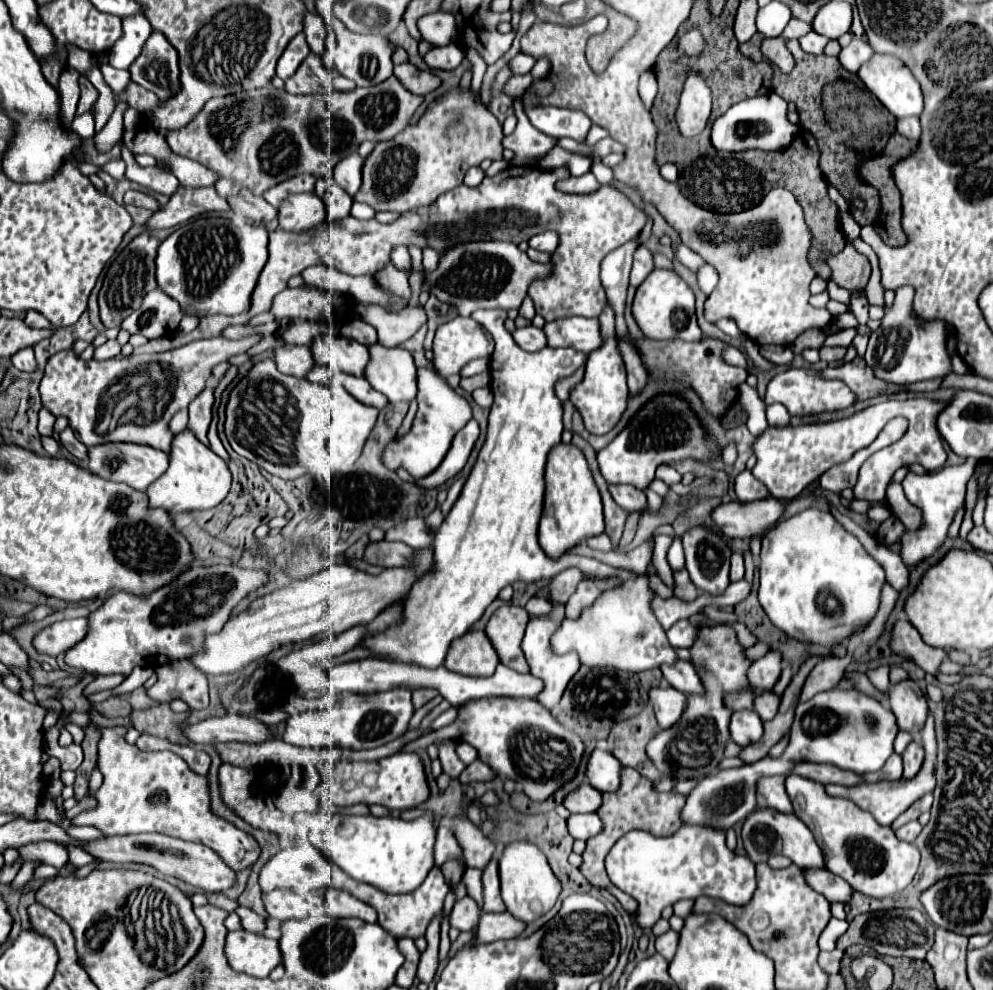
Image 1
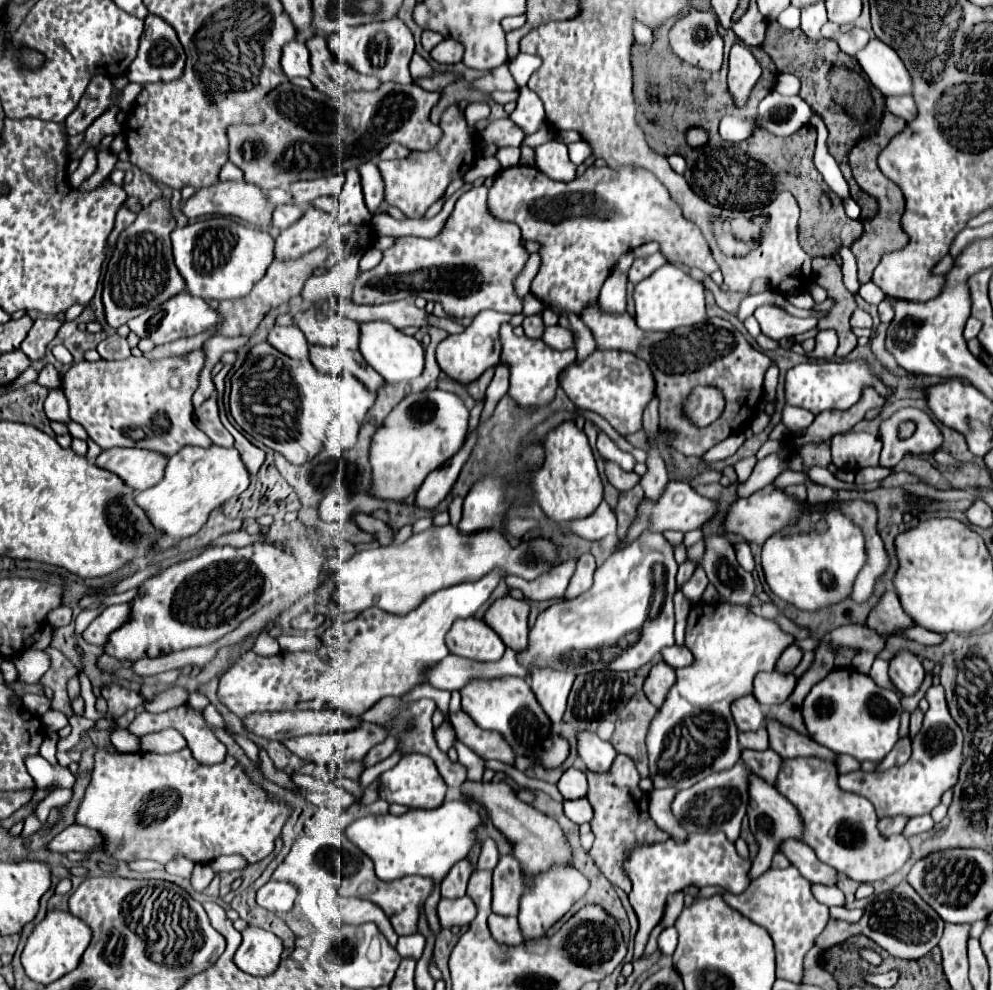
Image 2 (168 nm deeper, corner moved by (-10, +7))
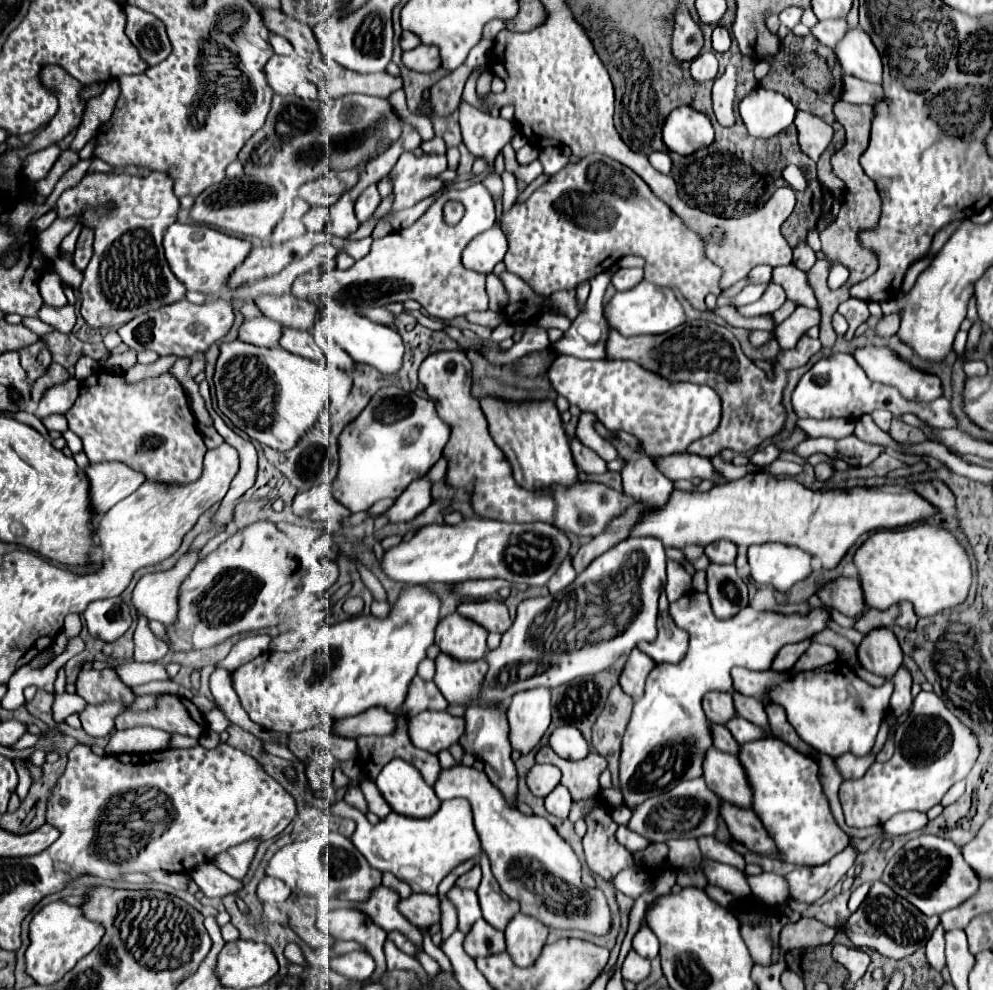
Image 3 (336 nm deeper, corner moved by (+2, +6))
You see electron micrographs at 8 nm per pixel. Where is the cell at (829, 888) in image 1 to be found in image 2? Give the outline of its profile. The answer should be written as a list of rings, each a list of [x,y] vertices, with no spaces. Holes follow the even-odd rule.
[[[787,839],[783,843],[783,853],[793,867],[799,869],[799,873],[811,881],[811,883],[821,883],[821,885],[835,885],[837,883],[837,871],[833,867],[827,867],[825,863],[819,863],[815,851],[805,845],[803,841]]]

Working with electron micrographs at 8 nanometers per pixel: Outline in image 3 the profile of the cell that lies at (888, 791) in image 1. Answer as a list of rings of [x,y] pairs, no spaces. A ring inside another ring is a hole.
[[[935,692],[917,694],[907,720],[899,726],[899,730],[895,734],[895,746],[897,746],[897,750],[889,762],[873,764],[867,770],[867,774],[859,780],[843,780],[843,784],[839,788],[839,800],[843,806],[847,826],[851,826],[851,828],[881,826],[899,812],[907,812],[907,810],[927,812],[929,808],[933,808],[935,804],[941,802],[943,794],[955,782],[963,780],[969,774],[971,764],[975,762],[975,756],[977,756],[977,740],[975,740],[973,732],[947,710],[943,700]]]

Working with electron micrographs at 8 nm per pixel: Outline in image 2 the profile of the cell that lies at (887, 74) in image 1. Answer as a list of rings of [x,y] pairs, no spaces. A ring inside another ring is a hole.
[[[873,37],[855,59],[883,95],[911,95],[911,77],[907,69],[899,55],[881,39]]]

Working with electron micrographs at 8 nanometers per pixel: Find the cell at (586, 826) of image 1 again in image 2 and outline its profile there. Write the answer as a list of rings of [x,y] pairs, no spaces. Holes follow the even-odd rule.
[[[583,797],[583,799],[573,799],[573,801],[565,801],[563,803],[563,809],[565,809],[565,815],[573,821],[573,823],[577,823],[577,825],[581,825],[581,823],[589,823],[591,819],[593,819],[593,809],[591,809],[591,803]]]

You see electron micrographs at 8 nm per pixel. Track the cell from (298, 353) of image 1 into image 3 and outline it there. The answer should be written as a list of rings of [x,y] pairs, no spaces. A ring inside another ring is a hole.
[[[265,316],[245,320],[243,326],[239,328],[239,340],[263,348],[277,348],[281,336],[283,336],[283,326],[275,324],[273,320],[267,320]]]

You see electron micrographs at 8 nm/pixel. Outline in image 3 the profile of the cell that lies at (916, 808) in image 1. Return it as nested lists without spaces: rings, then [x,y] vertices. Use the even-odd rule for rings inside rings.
[[[851,844],[843,852],[839,852],[831,862],[823,866],[799,866],[793,872],[787,874],[791,896],[813,904],[817,898],[821,898],[829,888],[833,888],[845,872],[855,864],[859,850]]]

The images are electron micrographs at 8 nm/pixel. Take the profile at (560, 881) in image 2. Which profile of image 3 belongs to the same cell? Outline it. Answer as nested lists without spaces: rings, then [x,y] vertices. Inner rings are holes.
[[[517,912],[511,922],[505,928],[505,940],[507,940],[507,952],[519,966],[533,964],[533,960],[539,956],[545,940],[547,940],[549,928],[523,912]]]

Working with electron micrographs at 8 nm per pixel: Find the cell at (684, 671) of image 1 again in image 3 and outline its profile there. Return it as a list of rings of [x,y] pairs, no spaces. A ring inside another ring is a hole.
[[[663,589],[659,598],[659,636],[655,642],[639,642],[637,648],[655,662],[679,662],[687,652],[687,634],[669,616],[669,601]]]

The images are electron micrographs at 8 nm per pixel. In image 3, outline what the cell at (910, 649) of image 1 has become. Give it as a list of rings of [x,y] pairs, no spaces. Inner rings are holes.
[[[839,578],[837,582],[827,584],[817,594],[825,604],[837,608],[841,614],[849,618],[857,618],[869,612],[869,606],[863,598],[863,588],[855,578]]]

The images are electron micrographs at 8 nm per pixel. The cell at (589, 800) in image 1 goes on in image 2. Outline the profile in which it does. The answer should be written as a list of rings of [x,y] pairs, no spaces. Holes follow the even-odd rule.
[[[569,767],[563,771],[561,779],[557,781],[557,789],[563,795],[563,799],[579,799],[587,795],[587,777],[575,767]]]

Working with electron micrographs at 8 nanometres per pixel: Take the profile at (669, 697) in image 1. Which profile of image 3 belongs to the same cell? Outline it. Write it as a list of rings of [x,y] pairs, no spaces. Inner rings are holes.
[[[633,650],[619,678],[623,692],[627,692],[631,698],[641,698],[645,692],[645,680],[653,668],[655,662],[647,654],[643,654],[641,650]]]

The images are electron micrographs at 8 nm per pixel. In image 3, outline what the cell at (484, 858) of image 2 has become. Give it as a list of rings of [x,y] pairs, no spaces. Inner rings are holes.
[[[475,864],[467,874],[463,874],[459,880],[457,880],[457,886],[461,888],[477,888],[479,886],[479,882],[481,882],[481,868],[479,868],[479,864]]]

